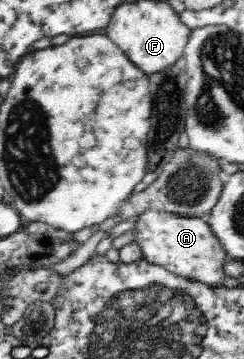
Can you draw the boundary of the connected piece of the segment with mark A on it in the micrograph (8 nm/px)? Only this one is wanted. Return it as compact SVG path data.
M146 209L138 216L134 229L135 242L141 248L145 261L209 286L222 284L226 276L224 264L228 258L210 230L209 223L203 222L200 217L189 218L165 210Z

